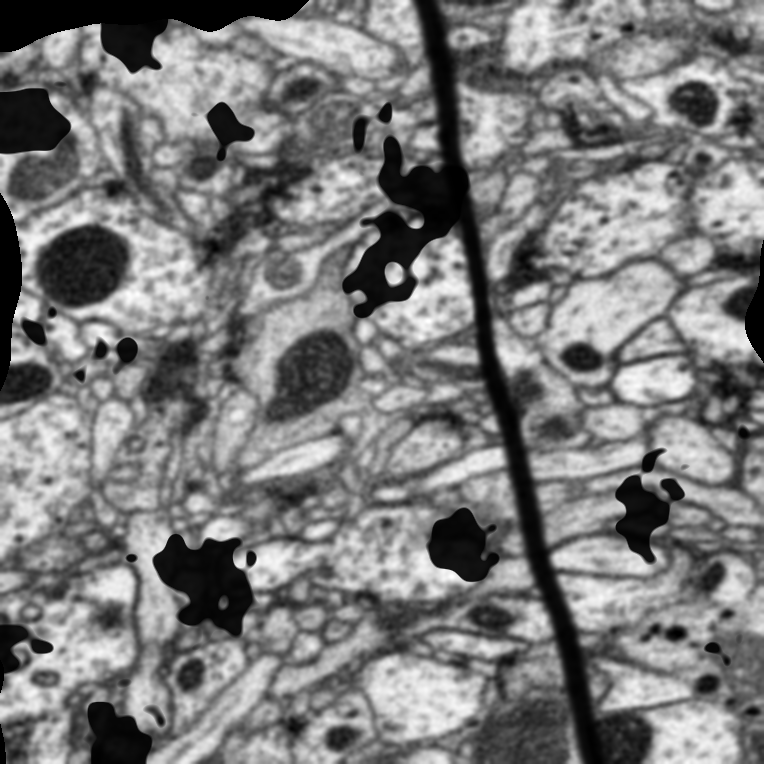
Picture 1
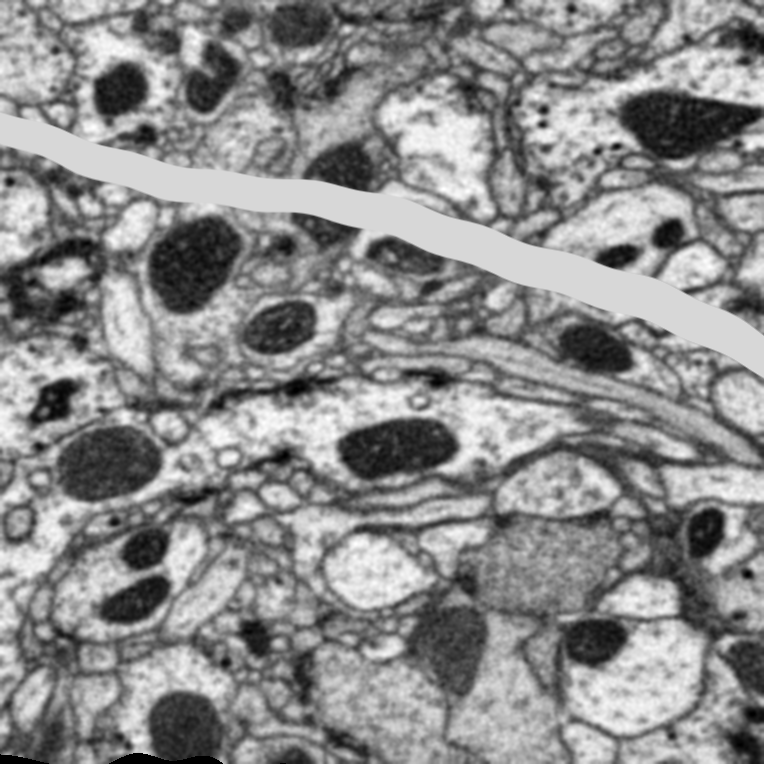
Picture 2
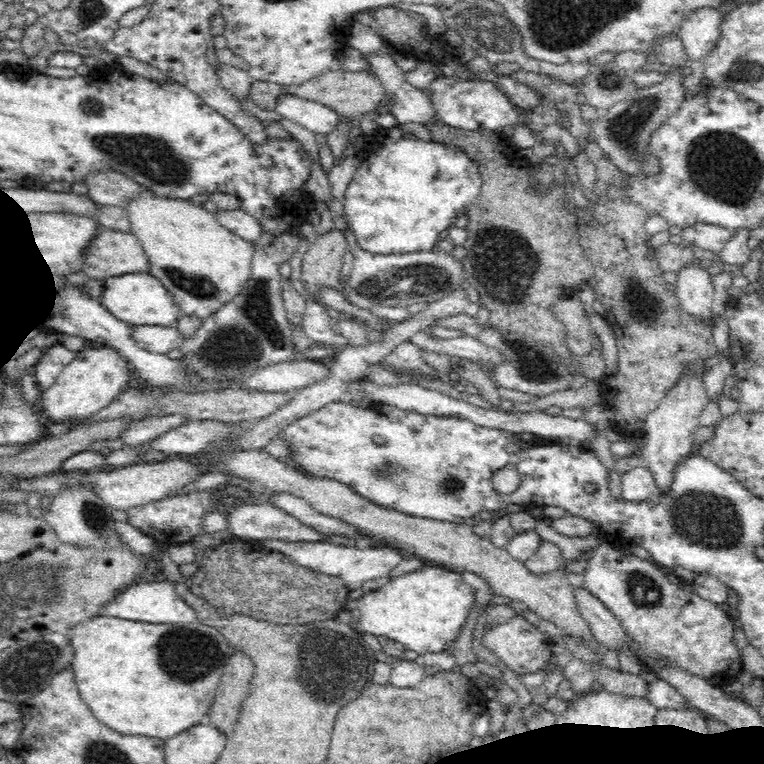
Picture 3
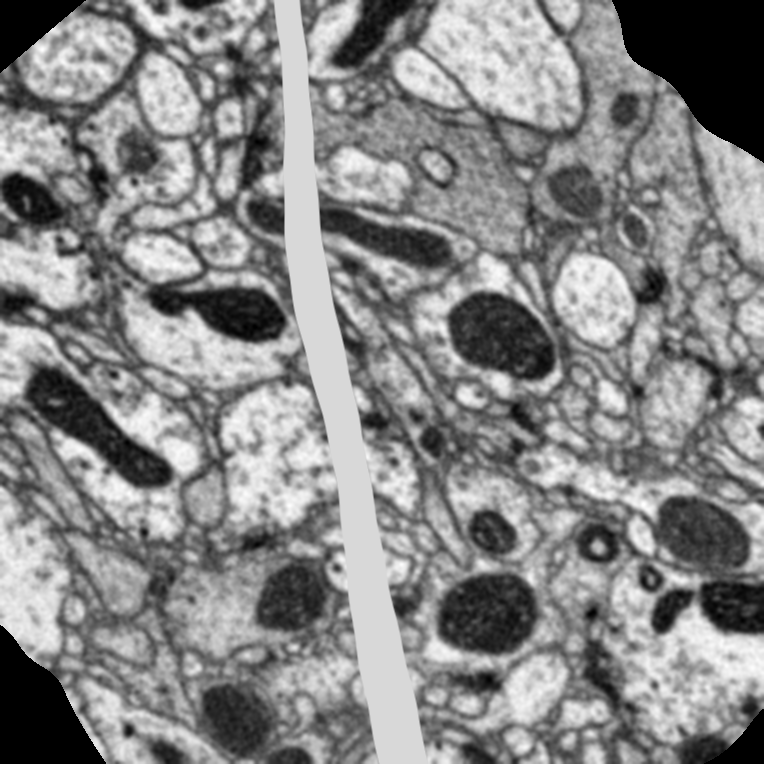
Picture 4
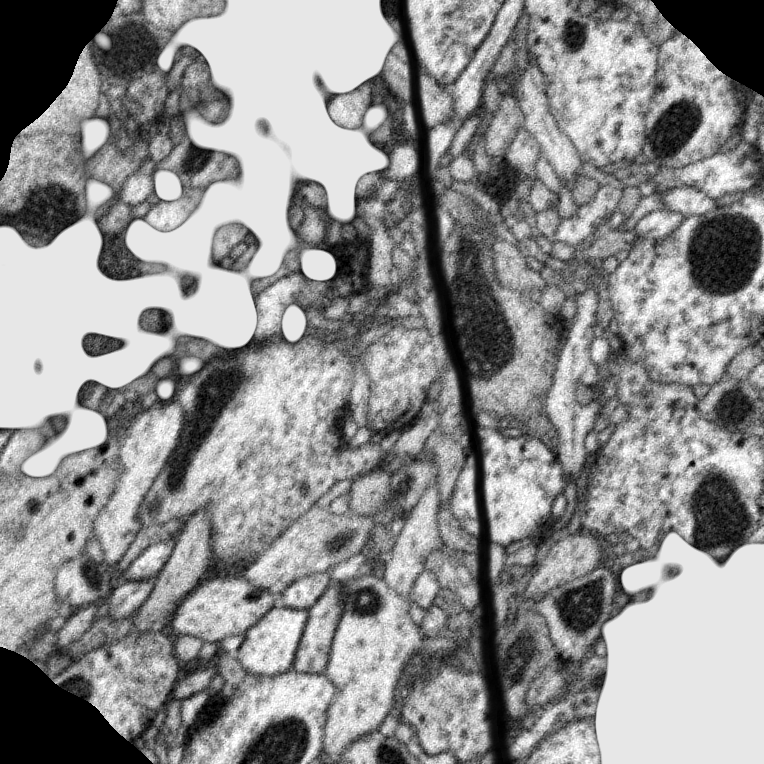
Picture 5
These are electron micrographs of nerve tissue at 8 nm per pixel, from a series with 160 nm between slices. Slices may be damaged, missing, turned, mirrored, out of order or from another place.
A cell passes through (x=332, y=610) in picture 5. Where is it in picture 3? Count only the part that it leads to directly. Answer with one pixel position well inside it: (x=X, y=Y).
(x=109, y=255)

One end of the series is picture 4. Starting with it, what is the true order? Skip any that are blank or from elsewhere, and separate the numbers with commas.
4, 2, 3, 1, 5

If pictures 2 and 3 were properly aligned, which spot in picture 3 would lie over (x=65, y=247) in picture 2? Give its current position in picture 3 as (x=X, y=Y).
(x=759, y=298)

